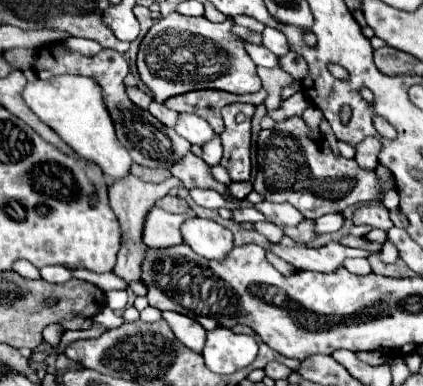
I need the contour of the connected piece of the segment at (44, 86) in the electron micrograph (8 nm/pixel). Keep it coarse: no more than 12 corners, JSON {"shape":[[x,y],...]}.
{"shape":[[28,82],[26,106],[114,180],[132,158],[98,84]]}

